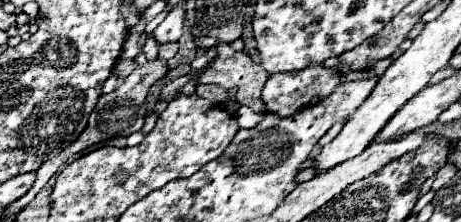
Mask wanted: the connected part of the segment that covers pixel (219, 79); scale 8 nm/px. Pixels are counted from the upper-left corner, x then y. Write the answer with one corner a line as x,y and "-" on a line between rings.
219,42
219,44
215,44
213,48
215,48
217,56
215,56
213,62
209,62
209,66
207,66
205,70
193,70
193,72
185,74
185,76
181,76
181,78
177,78
177,80
167,82
167,84
161,88
161,92
159,92
159,100
163,100
163,102
175,100
175,98
181,94
181,88
183,88
187,82
197,80
197,84
215,84
215,86
221,86
221,88
225,88
225,90
237,88
239,104
241,104
241,106
247,106
247,108
251,108
253,112
265,112
267,108
265,108
263,100
261,100
261,90
263,90
263,86
265,86
265,80
269,78
269,72
265,72
265,70
261,68
261,64
253,62
245,52
237,52
237,50
233,50
233,48
231,48
229,44
225,44
225,42

